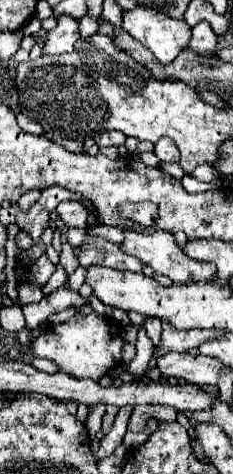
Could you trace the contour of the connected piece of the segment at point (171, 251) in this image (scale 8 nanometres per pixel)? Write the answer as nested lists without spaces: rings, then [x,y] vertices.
[[[124,230],[126,240],[120,244],[124,252],[130,252],[132,256],[136,256],[142,264],[154,268],[154,272],[160,272],[164,276],[168,276],[172,282],[198,282],[198,280],[214,280],[216,276],[216,268],[210,262],[202,262],[202,260],[194,260],[190,256],[186,256],[182,252],[182,248],[176,244],[174,236],[170,232],[154,232],[152,236],[146,234],[136,234],[132,230]]]

